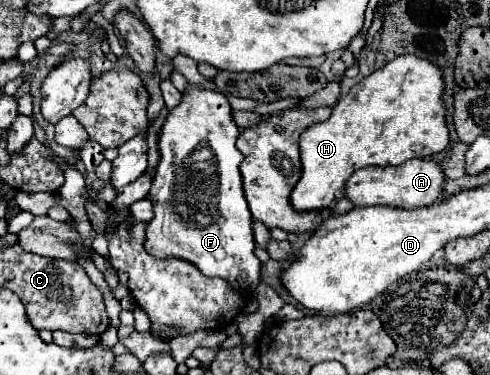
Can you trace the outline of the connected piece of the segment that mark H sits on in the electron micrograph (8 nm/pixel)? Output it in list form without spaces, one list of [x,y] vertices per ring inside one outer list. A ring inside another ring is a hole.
[[[401,55],[389,61],[385,67],[373,71],[363,77],[347,97],[339,99],[333,107],[331,117],[325,123],[315,123],[307,131],[303,131],[299,147],[301,147],[301,179],[291,193],[291,205],[297,211],[311,209],[327,209],[341,195],[347,179],[353,171],[367,165],[401,165],[413,157],[431,157],[443,151],[449,143],[449,129],[445,121],[445,81],[443,71],[435,67],[435,63],[427,59],[419,59],[415,55]]]

